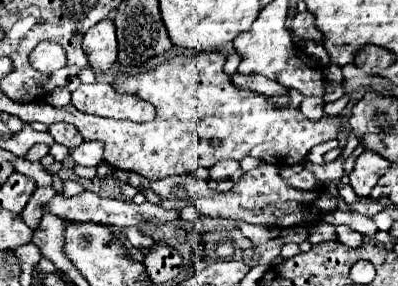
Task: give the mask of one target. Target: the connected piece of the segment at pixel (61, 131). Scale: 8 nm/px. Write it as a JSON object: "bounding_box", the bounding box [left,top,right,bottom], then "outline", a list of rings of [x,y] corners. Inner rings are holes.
{"bounding_box":[48,122,84,150],"outline":[[[56,122],[56,124],[48,126],[48,132],[52,134],[52,138],[54,138],[56,142],[68,146],[70,150],[76,148],[76,146],[80,146],[80,144],[84,142],[84,138],[80,136],[80,132],[78,132],[74,126],[66,124],[66,122]]]}

